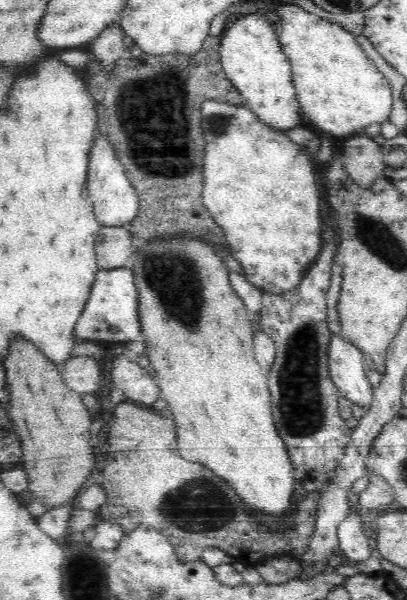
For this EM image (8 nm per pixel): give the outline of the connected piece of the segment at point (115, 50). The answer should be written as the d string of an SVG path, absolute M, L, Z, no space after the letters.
M118 24L107 26L98 38L91 42L91 50L89 56L92 59L98 60L102 66L103 74L111 72L115 62L121 59L124 53L124 38L125 33Z

